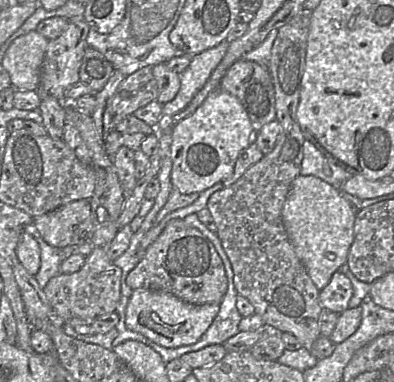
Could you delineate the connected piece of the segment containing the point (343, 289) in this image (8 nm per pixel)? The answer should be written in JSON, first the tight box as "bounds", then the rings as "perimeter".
{"bounds":[319,271,353,314],"perimeter":[[[336,271],[329,283],[319,292],[319,302],[323,309],[340,314],[348,308],[353,294],[350,280],[341,272]]]}

